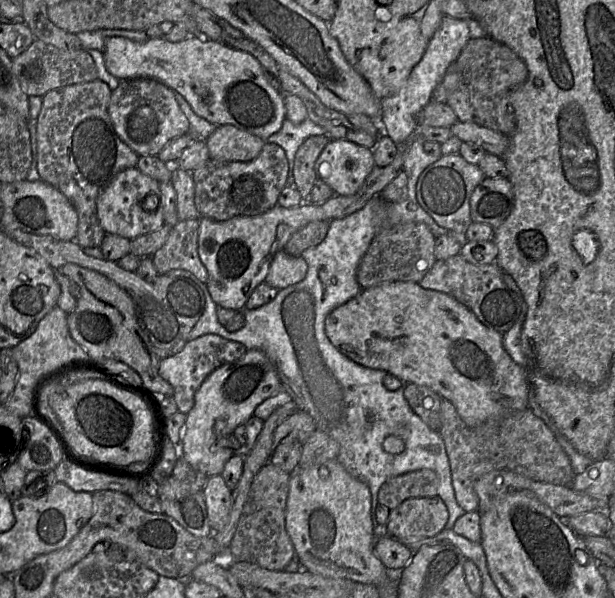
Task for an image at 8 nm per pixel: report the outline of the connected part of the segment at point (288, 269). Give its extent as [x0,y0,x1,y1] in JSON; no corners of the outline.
[265,250,308,289]

